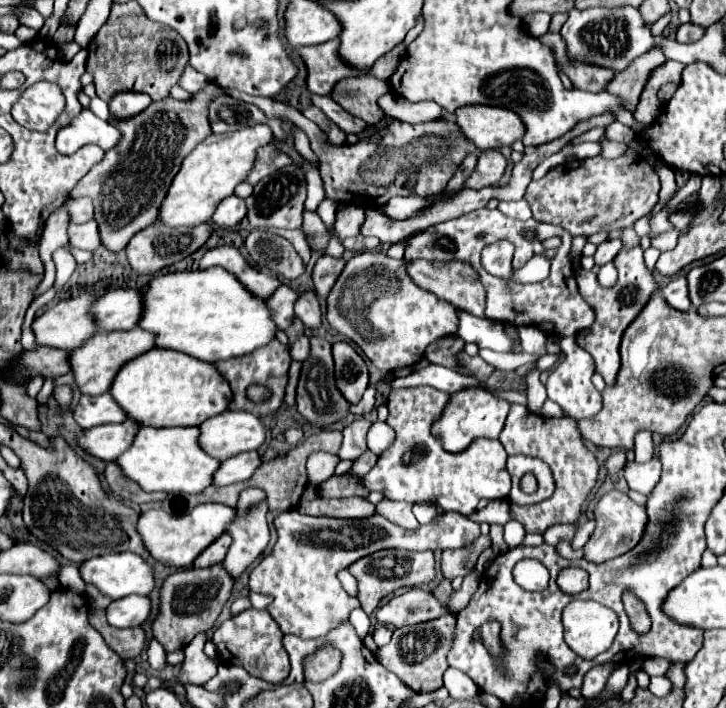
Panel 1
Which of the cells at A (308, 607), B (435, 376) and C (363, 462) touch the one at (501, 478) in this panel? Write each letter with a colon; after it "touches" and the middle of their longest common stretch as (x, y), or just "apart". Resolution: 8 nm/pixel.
A: touches (457, 511)
B: touches (423, 386)
C: touches (371, 467)

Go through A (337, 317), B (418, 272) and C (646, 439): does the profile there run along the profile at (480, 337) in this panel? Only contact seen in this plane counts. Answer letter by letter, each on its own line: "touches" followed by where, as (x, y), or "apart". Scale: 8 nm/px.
A: touches (458, 323)
B: touches (472, 314)
C: apart

